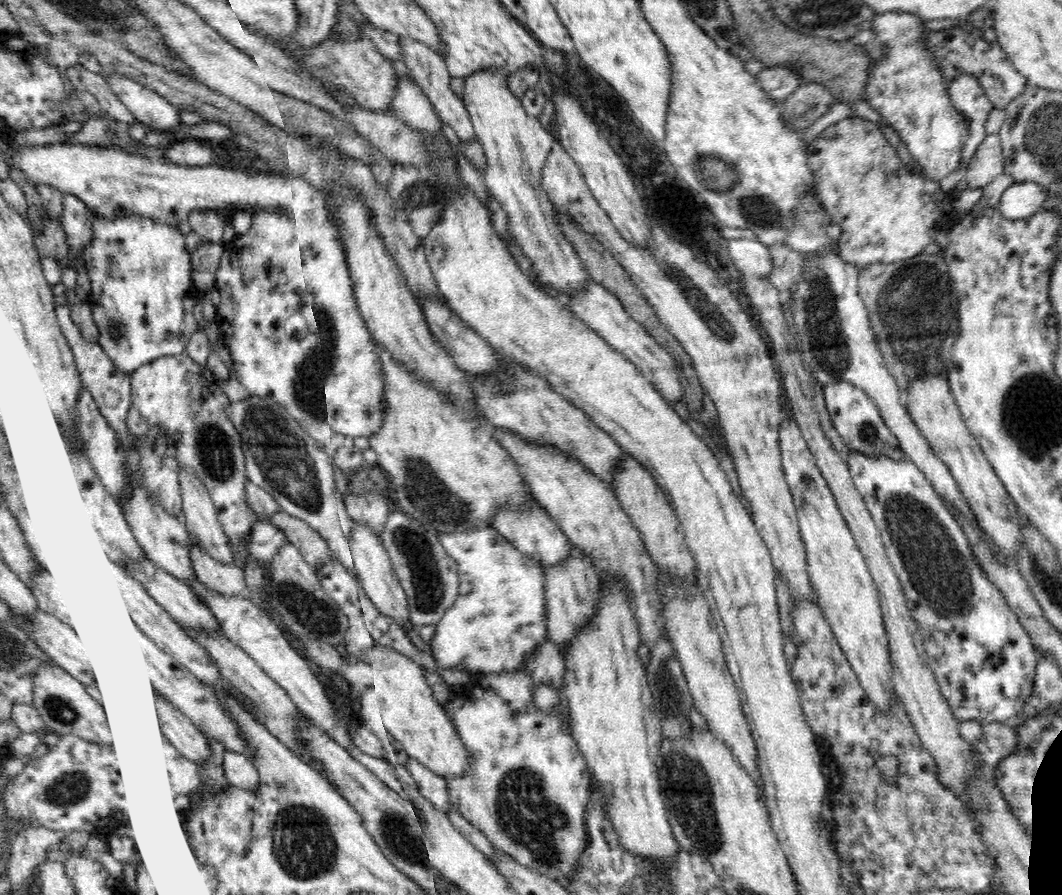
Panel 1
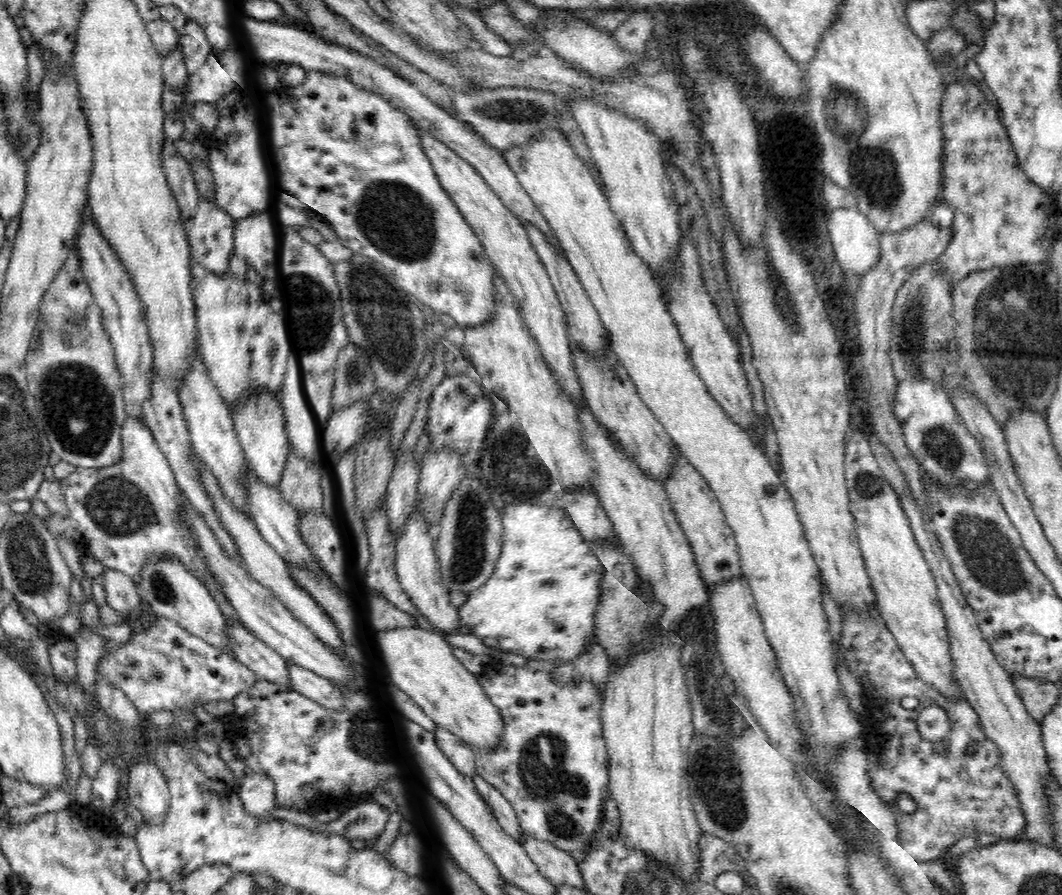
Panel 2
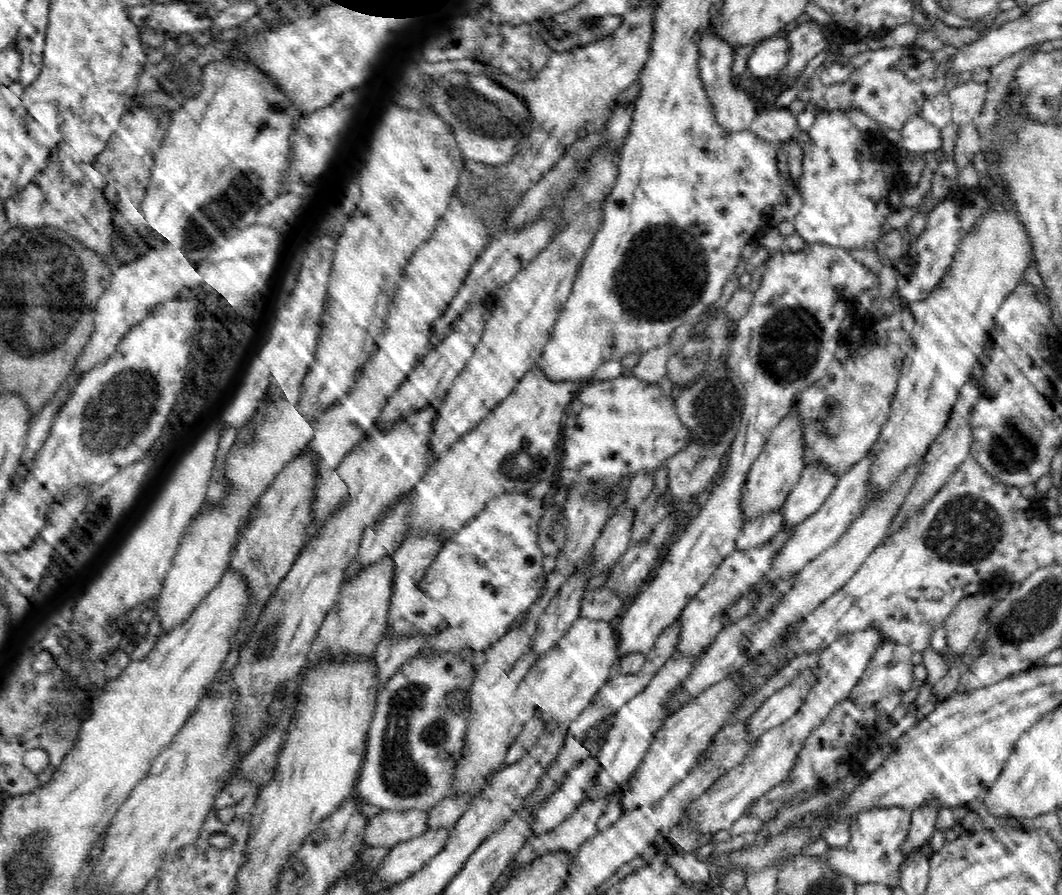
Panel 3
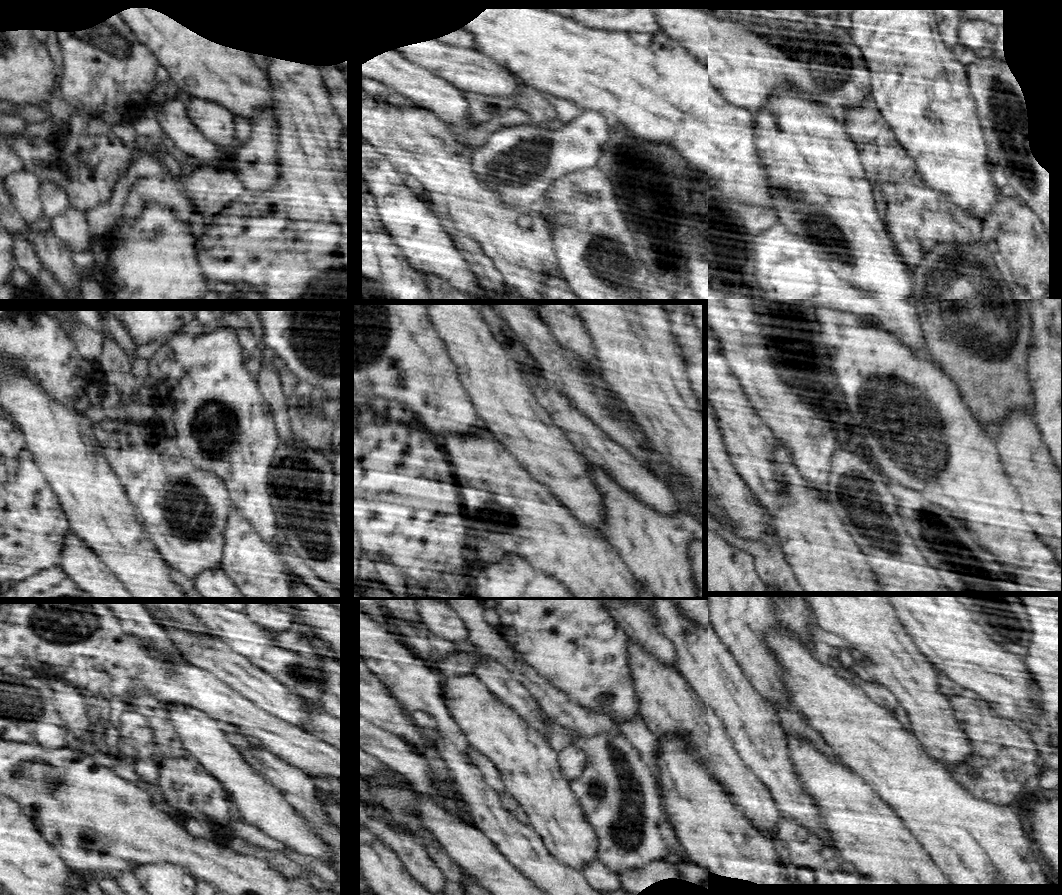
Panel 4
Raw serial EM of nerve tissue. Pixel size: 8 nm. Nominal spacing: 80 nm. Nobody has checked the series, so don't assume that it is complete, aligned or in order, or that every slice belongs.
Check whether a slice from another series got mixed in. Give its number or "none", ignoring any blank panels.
none

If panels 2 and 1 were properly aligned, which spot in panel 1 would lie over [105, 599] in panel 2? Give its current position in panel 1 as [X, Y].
[9, 729]

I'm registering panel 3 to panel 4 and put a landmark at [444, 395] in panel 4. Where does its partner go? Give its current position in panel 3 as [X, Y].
[564, 351]

